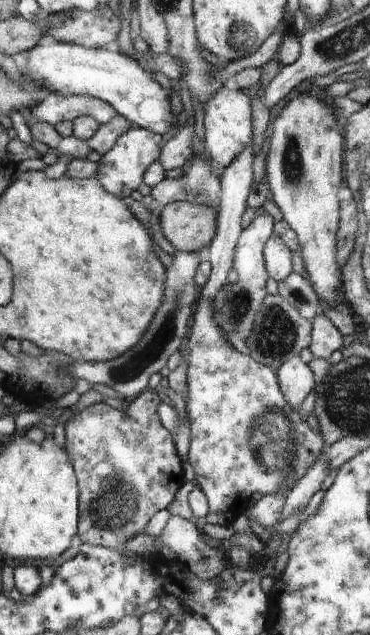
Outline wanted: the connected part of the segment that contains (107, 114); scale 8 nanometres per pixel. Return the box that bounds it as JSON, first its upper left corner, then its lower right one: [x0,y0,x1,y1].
[32,92,119,126]

